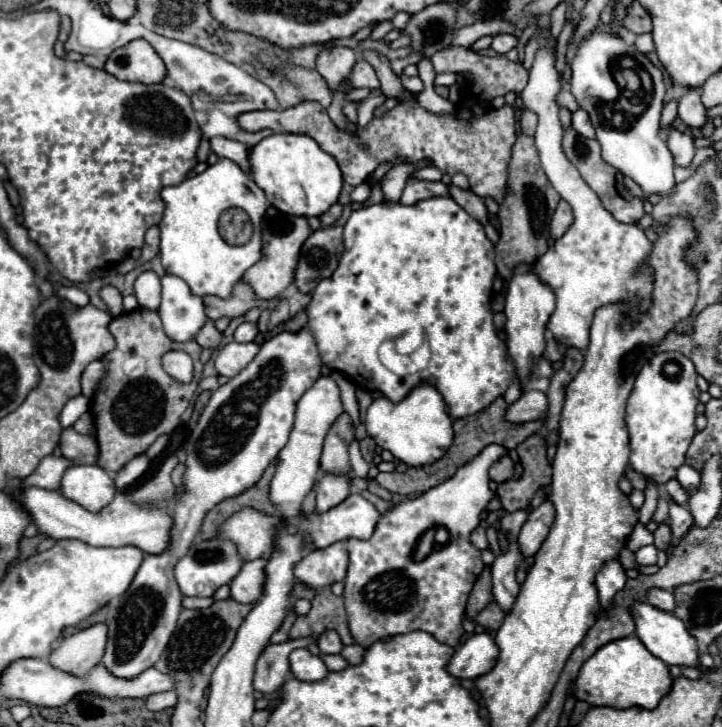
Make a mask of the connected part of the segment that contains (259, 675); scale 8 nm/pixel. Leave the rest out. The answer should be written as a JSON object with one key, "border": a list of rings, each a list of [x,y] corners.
{"border":[[[288,639],[284,643],[272,643],[268,645],[260,659],[256,661],[256,673],[254,673],[254,689],[262,693],[274,693],[278,691],[290,671],[288,655],[298,649],[310,645],[310,639]]]}

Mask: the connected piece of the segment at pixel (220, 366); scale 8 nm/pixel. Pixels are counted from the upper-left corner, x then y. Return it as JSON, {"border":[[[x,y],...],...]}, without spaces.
{"border":[[[232,341],[218,351],[216,357],[216,371],[226,377],[234,377],[240,373],[258,353],[258,343],[238,343]]]}

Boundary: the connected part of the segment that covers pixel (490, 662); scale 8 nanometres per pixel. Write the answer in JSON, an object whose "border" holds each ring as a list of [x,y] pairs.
{"border":[[[476,633],[454,653],[448,671],[458,679],[478,679],[492,671],[498,655],[500,649],[490,633]]]}

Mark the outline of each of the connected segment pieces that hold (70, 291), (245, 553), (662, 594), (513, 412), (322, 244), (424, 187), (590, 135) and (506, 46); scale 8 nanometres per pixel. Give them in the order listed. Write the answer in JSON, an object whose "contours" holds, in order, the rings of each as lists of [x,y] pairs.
{"contours":[[[[54,285],[54,287],[56,287],[56,295],[58,297],[64,297],[66,301],[70,301],[76,307],[84,307],[90,301],[88,295],[84,291],[80,291],[78,287],[64,287],[64,285]]],[[[242,509],[224,521],[218,537],[238,545],[244,561],[266,557],[274,549],[274,525],[278,517],[268,517],[254,509]]],[[[650,589],[648,591],[648,603],[656,609],[666,611],[666,613],[672,613],[676,609],[674,595],[670,591],[662,591],[662,589]]],[[[524,391],[522,397],[506,411],[506,419],[514,423],[526,423],[548,417],[548,397],[542,391]]],[[[338,225],[322,227],[314,231],[302,245],[300,261],[296,267],[296,285],[302,293],[312,293],[312,289],[334,273],[344,251],[342,229]]],[[[410,175],[408,181],[406,181],[400,203],[414,205],[416,201],[438,197],[438,195],[448,195],[448,187],[442,181],[424,181],[424,179],[418,179],[418,177]]],[[[576,111],[572,113],[572,129],[576,129],[582,137],[586,139],[594,139],[594,129],[592,123],[588,121],[588,115],[584,111]]],[[[496,35],[492,41],[492,49],[498,51],[500,55],[508,53],[510,49],[514,49],[518,45],[518,37],[516,35]]]]}

